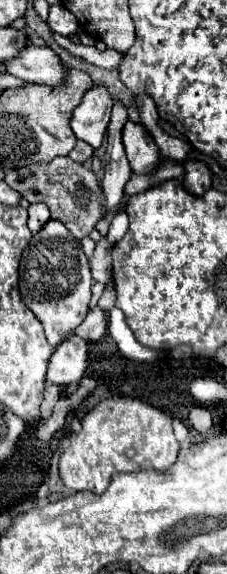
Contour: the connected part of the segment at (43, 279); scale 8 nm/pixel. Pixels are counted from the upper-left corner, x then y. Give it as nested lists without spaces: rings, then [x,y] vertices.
[[[49,220],[23,250],[23,258],[19,264],[19,292],[27,308],[37,316],[37,320],[45,328],[47,342],[55,348],[63,342],[67,334],[71,334],[89,312],[91,300],[91,270],[89,260],[81,250],[81,242],[67,234],[67,228]]]

